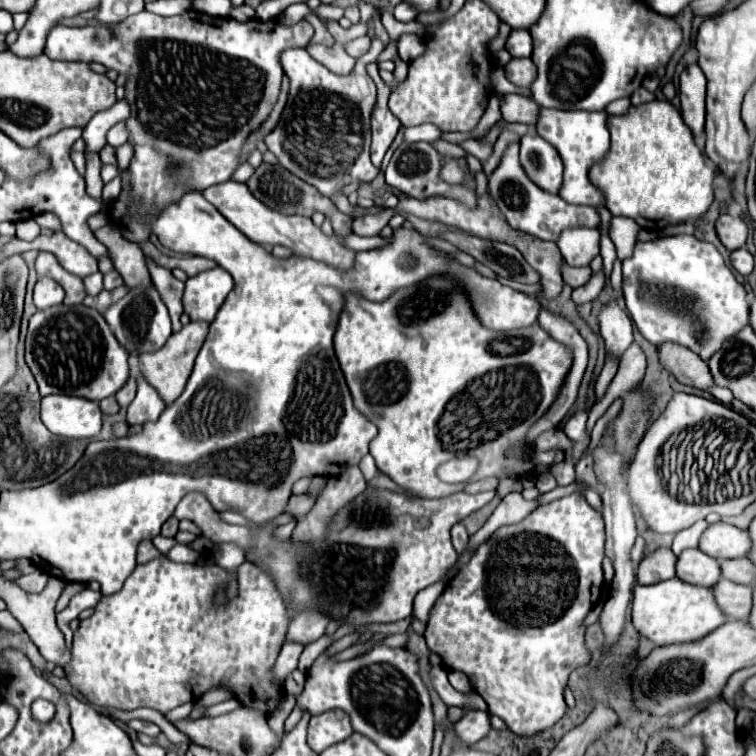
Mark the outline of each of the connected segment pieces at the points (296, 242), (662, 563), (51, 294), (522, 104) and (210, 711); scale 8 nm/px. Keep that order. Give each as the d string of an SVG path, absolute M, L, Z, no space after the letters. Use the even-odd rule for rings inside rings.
M228 180L222 182L218 186L210 186L204 190L204 198L216 206L216 210L230 222L234 224L246 238L250 238L252 242L256 240L258 244L282 244L288 246L296 256L306 256L306 258L314 258L320 262L326 262L330 266L336 266L340 270L346 270L352 266L354 262L354 252L342 246L342 238L340 236L326 236L318 226L312 224L310 218L304 216L282 216L280 212L274 212L270 208L266 208L264 204L260 204L260 200L256 200L250 190L246 188L246 184Z
M658 548L642 558L636 572L638 584L656 584L672 578L676 574L674 566L676 566L674 552L670 548Z
M38 278L36 286L34 286L34 304L38 306L38 310L62 304L64 300L64 290L60 288L60 284L56 284L50 278Z
M504 94L500 100L500 112L506 122L524 122L524 124L536 124L538 120L538 106L518 94Z
M232 698L225 702L208 707L205 713L205 716L215 717L220 714L224 714L224 713L228 713L228 712L237 710L240 707L243 707L243 706L241 706L235 698Z

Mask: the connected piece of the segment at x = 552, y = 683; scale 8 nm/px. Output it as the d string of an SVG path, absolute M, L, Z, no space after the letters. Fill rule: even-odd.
M574 492L550 504L542 504L522 522L498 528L448 582L430 610L424 632L426 644L444 660L448 670L460 670L470 678L472 688L488 704L488 712L502 718L512 732L532 736L534 732L546 730L566 712L562 692L568 674L590 660L584 646L582 620L600 600L604 586L602 560L604 520L582 494Z

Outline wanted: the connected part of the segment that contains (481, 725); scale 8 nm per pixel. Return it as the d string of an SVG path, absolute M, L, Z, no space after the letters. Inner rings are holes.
M482 710L468 712L462 720L458 720L454 724L452 730L454 730L454 734L456 734L456 738L460 742L464 742L464 744L476 744L490 730L488 714L482 712Z

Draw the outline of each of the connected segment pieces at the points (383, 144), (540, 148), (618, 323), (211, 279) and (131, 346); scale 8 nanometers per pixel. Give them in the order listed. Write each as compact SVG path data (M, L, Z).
M368 64L368 74L378 88L378 102L376 102L374 116L372 116L372 164L380 166L386 150L390 148L390 144L402 124L398 124L398 118L388 108L388 96L392 92L392 88L378 76L378 66Z
M524 136L520 140L520 164L536 186L558 194L562 186L562 158L552 144L540 136Z
M618 304L600 310L600 336L606 344L606 356L614 356L620 362L622 354L632 344L632 322Z
M216 266L212 270L204 270L186 280L182 296L184 312L190 316L192 322L204 320L210 324L230 290L232 276L224 268Z
M146 284L146 286L136 286L130 288L128 294L116 302L114 306L110 306L104 314L108 326L112 328L114 336L118 338L118 342L128 350L128 352L152 352L158 350L166 338L172 334L172 324L170 324L170 316L168 310L158 294L158 290L154 288L154 284Z

